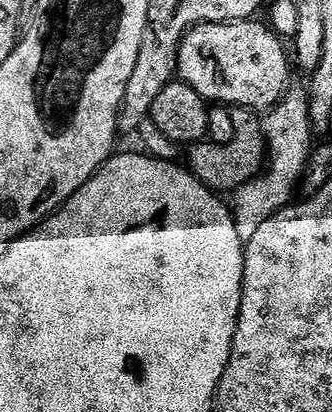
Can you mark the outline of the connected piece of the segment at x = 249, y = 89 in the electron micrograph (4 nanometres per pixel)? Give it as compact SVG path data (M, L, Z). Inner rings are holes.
M257 21L205 22L194 26L177 50L176 77L195 88L210 104L254 112L272 110L290 89L291 58L286 43L264 21Z

